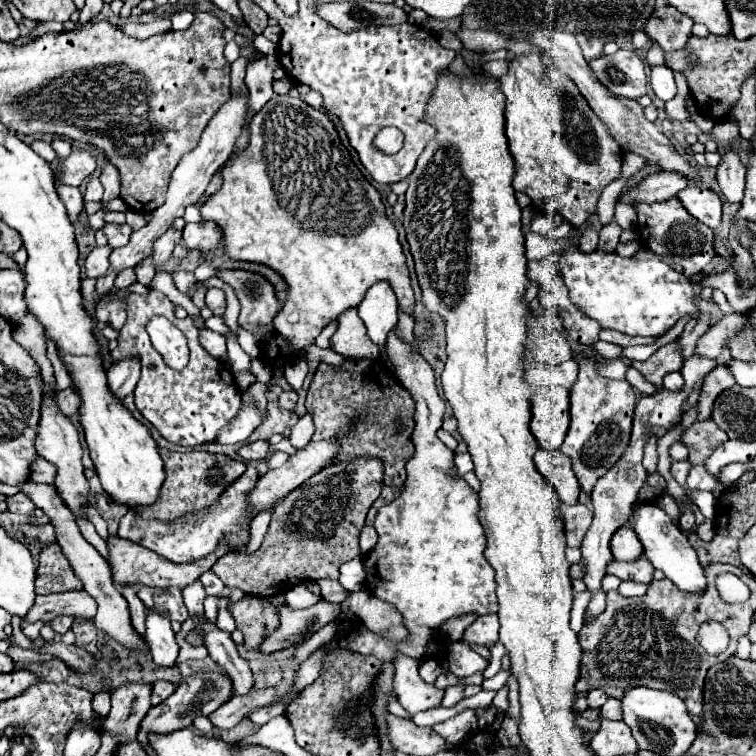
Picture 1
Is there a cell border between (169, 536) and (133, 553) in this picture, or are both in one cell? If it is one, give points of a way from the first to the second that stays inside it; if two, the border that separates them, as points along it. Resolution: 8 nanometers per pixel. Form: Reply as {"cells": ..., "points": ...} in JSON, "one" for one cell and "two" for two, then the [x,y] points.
{"cells":"two","points":[[117,535],[118,539],[130,540],[130,543],[139,544],[139,546],[155,552],[162,559],[176,564]]}

